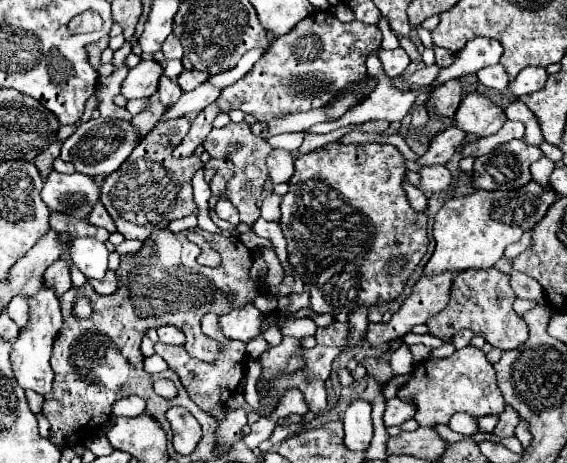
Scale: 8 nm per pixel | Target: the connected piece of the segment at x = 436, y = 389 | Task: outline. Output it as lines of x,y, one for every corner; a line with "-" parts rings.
465,346
443,360
431,358
417,364
413,378
399,390
397,396
415,404
415,420
419,426
447,424
455,412
467,412
475,418
481,418
489,414
501,414
505,410
505,400
495,382
495,370
485,358
485,352
473,346

